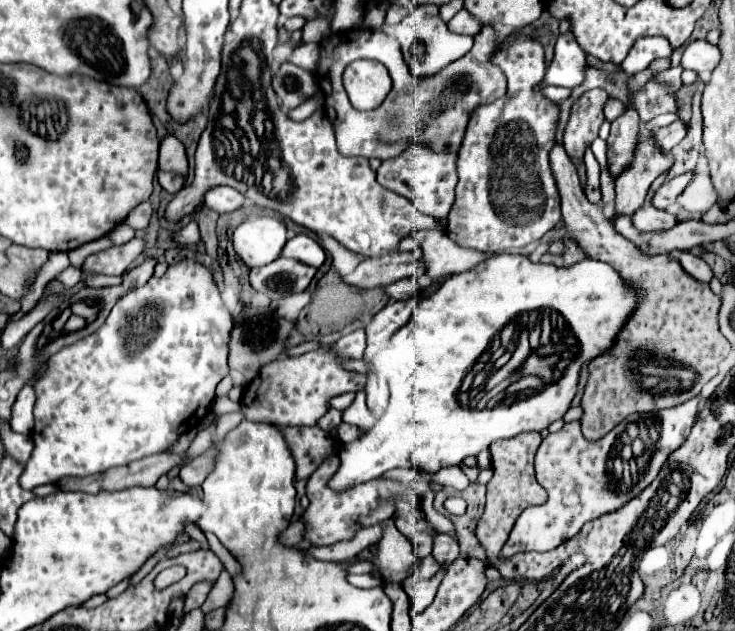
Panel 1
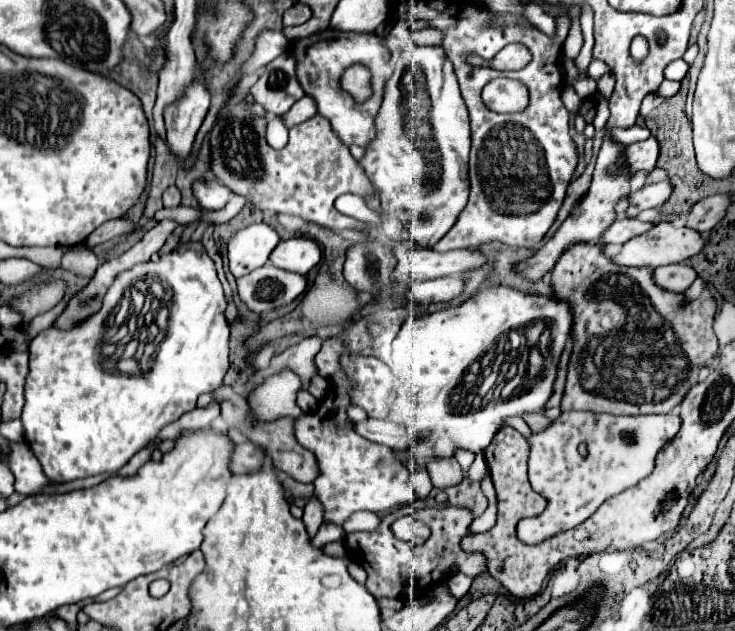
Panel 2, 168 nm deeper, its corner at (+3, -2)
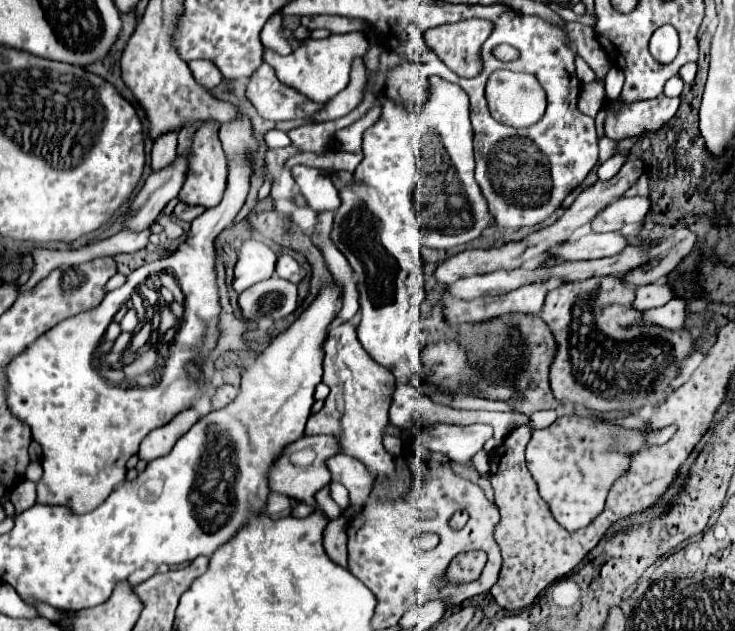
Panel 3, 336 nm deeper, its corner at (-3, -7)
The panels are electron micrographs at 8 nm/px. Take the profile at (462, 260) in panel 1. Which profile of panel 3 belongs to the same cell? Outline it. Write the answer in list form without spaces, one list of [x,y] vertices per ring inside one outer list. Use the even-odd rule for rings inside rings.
[[[294,166],[292,172],[296,184],[300,186],[300,192],[304,192],[304,198],[308,200],[308,206],[312,206],[318,212],[336,212],[340,208],[340,192],[334,188],[330,176],[324,170]]]

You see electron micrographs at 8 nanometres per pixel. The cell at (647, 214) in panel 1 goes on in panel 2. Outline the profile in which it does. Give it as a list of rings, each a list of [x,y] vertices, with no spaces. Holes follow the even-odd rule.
[[[616,219],[604,233],[602,233],[602,239],[598,241],[600,245],[622,245],[626,241],[630,241],[632,237],[636,235],[642,235],[644,231],[652,229],[654,225],[652,223],[644,223],[644,221],[638,221],[638,219]]]

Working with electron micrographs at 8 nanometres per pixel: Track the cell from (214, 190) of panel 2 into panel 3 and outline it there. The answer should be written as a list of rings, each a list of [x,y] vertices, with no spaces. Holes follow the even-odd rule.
[[[204,122],[196,134],[194,134],[194,144],[192,144],[192,152],[190,152],[190,168],[188,168],[188,176],[184,182],[184,188],[180,190],[180,200],[186,204],[198,204],[204,208],[214,208],[220,204],[224,190],[226,190],[226,176],[228,176],[228,160],[226,154],[220,146],[218,140],[218,122]]]

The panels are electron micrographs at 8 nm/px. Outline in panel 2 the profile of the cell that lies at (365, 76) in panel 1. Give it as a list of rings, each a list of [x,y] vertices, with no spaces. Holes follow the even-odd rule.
[[[364,65],[348,67],[342,77],[342,87],[358,101],[366,101],[370,97],[370,71]]]

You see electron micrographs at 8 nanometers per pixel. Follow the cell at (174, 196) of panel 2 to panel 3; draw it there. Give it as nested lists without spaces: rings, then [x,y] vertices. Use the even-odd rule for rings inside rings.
[[[178,202],[176,204],[176,208],[174,208],[174,216],[178,218],[178,220],[184,220],[184,222],[192,222],[196,216],[200,216],[204,212],[204,208],[200,208],[200,206],[188,206],[188,204],[184,204],[184,202]]]

